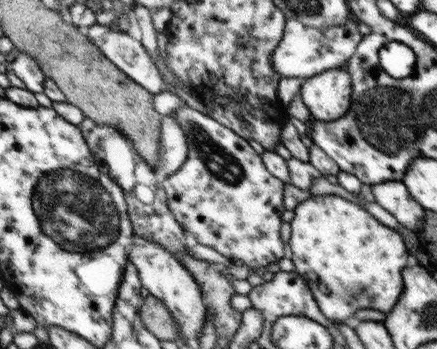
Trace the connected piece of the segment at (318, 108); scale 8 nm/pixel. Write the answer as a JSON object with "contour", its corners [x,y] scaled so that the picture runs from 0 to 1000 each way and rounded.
{"contour":[[[760,195],[693,229],[686,269],[723,347],[760,350],[796,324],[801,218],[787,195]]]}

